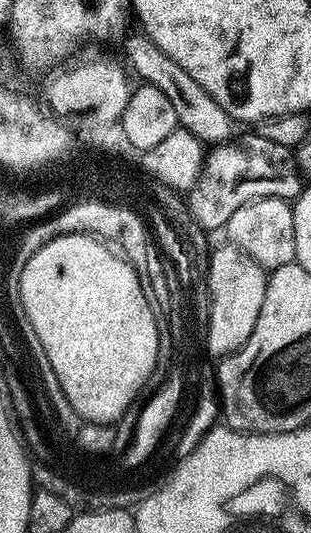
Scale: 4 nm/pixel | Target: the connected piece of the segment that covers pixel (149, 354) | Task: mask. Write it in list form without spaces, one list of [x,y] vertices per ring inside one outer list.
[[[94,235],[51,240],[32,257],[20,276],[24,312],[31,319],[37,338],[41,338],[45,354],[52,360],[60,389],[79,419],[95,426],[99,426],[99,416],[103,416],[103,426],[107,426],[107,416],[118,422],[126,414],[139,391],[147,388],[151,371],[160,359],[155,312],[139,275],[122,255],[114,256],[106,246]]]

